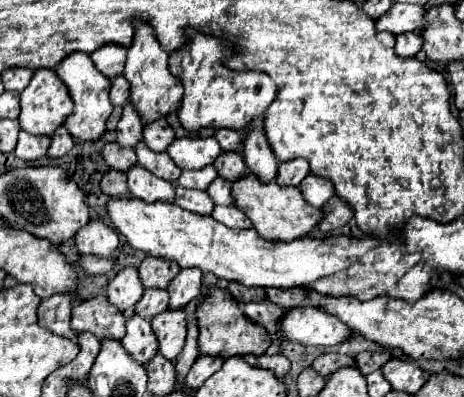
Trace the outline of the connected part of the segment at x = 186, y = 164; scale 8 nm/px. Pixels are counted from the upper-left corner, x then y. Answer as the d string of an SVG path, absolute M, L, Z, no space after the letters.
M180 138L168 148L170 158L182 170L200 170L212 164L222 148L214 138Z

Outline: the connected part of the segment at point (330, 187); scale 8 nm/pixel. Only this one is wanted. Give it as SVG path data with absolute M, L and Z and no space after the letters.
M314 174L304 178L304 182L300 184L300 190L302 190L306 202L312 206L318 206L318 208L324 206L334 196L334 184L328 182L328 178L320 178Z

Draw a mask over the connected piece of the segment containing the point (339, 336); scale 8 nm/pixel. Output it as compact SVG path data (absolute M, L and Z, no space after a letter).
M318 304L290 310L280 320L280 326L288 340L306 346L336 346L354 334L344 322L322 310Z

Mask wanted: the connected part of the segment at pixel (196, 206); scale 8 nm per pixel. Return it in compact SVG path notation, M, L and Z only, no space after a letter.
M176 188L176 204L188 212L194 212L194 214L212 214L214 210L214 202L212 198L206 194L206 192L200 192L200 190L184 190L184 188Z

